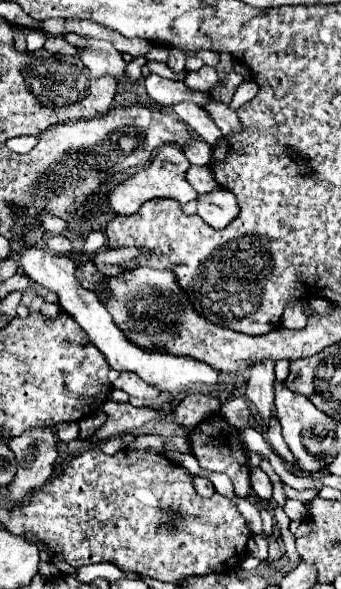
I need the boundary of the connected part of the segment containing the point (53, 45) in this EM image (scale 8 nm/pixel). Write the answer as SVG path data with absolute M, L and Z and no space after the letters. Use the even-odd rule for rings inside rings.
M50 36L50 38L46 40L46 50L52 52L52 54L62 54L62 56L66 56L66 54L76 56L76 54L80 52L80 50L76 50L72 44L68 44L68 42L64 40L64 36Z

